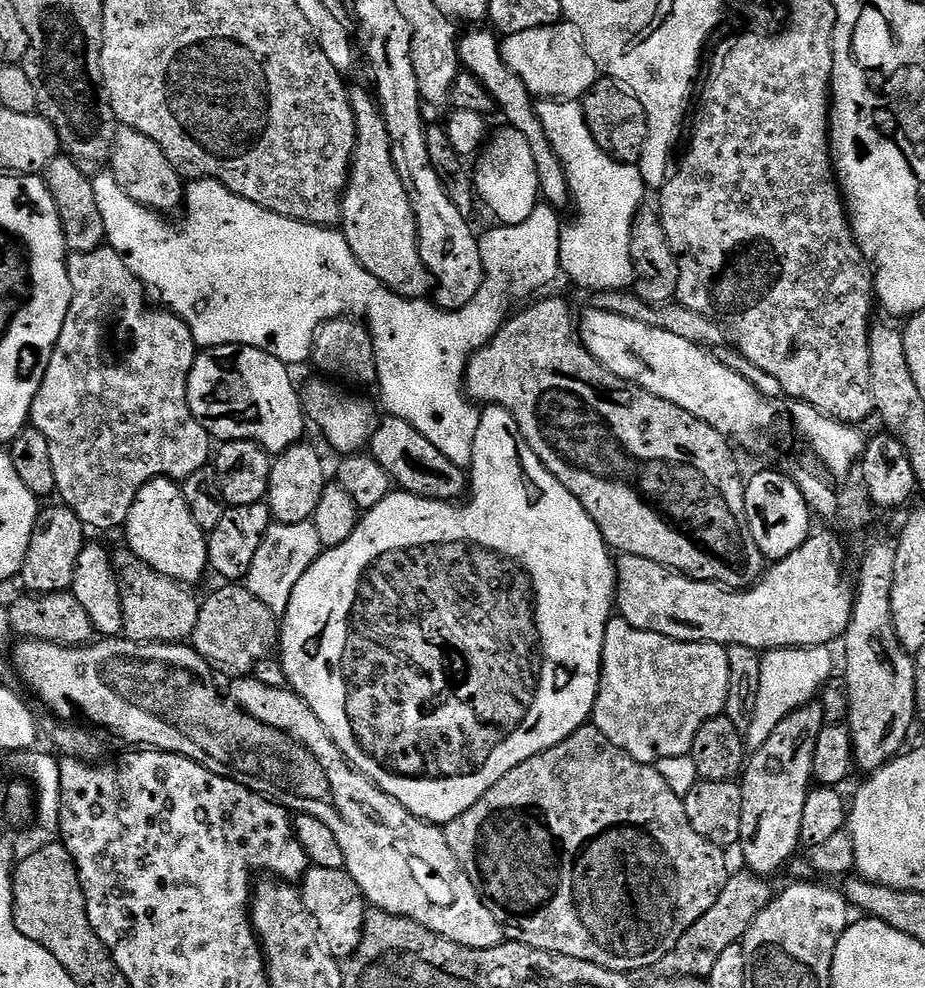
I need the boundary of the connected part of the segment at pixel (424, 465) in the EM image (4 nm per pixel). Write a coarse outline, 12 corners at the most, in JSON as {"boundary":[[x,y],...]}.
{"boundary":[[385,415],[370,452],[401,492],[456,502],[469,491],[406,418]]}

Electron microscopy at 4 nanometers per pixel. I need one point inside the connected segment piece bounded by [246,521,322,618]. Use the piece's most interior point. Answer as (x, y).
(286, 553)

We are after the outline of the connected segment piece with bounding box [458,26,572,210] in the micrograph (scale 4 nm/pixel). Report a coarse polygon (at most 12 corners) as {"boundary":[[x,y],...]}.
{"boundary":[[491,27],[458,40],[461,65],[526,138],[543,203],[572,204],[568,175],[532,91]]}

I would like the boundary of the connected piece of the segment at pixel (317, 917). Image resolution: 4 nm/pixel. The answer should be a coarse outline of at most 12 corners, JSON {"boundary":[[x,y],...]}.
{"boundary":[[309,867],[300,886],[324,947],[348,959],[366,901],[347,869]]}

